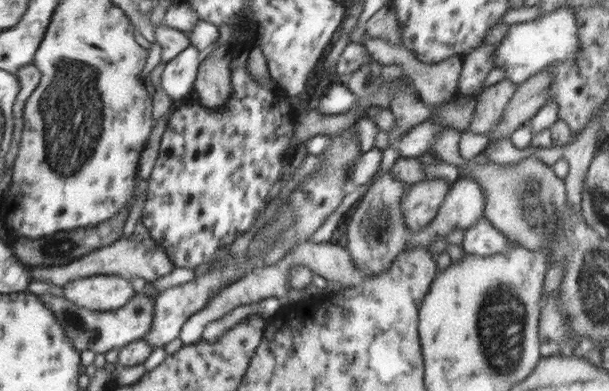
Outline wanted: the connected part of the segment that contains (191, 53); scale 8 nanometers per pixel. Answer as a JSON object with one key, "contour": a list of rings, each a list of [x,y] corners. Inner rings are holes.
{"contour":[[[190,45],[165,63],[160,75],[160,86],[166,95],[174,100],[179,99],[193,88],[203,53]]]}

